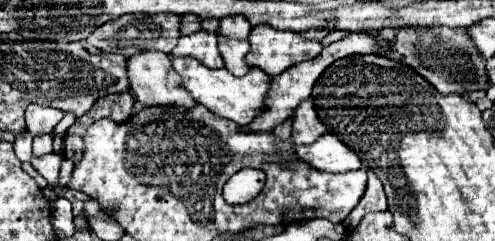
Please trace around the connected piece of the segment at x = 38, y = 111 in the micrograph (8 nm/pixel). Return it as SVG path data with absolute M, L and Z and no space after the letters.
M30 105L26 109L26 131L32 137L52 133L62 117L64 113L60 113L58 109L52 109L46 105Z

